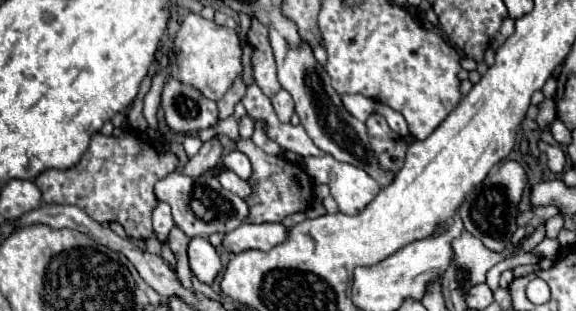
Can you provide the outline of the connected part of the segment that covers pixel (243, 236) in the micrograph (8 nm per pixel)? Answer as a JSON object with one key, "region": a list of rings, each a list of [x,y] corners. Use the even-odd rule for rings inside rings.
{"region":[[[243,223],[223,239],[223,249],[241,253],[247,249],[271,251],[273,247],[287,241],[289,229],[281,223]]]}

